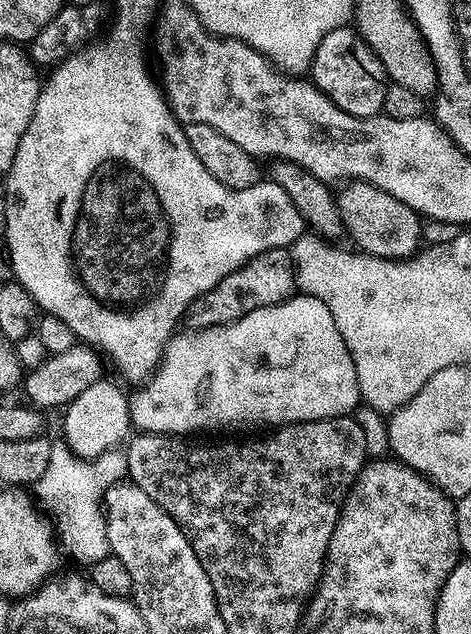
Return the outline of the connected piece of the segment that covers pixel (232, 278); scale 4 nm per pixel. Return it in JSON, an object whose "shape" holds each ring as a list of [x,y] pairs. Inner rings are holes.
{"shape":[[[289,248],[260,252],[239,270],[227,274],[223,282],[211,286],[207,294],[195,298],[195,302],[191,302],[191,306],[184,314],[184,323],[193,330],[230,324],[243,318],[243,314],[251,314],[251,310],[259,310],[263,306],[275,306],[288,300],[294,295],[296,282],[297,272],[293,268],[293,253]]]}

